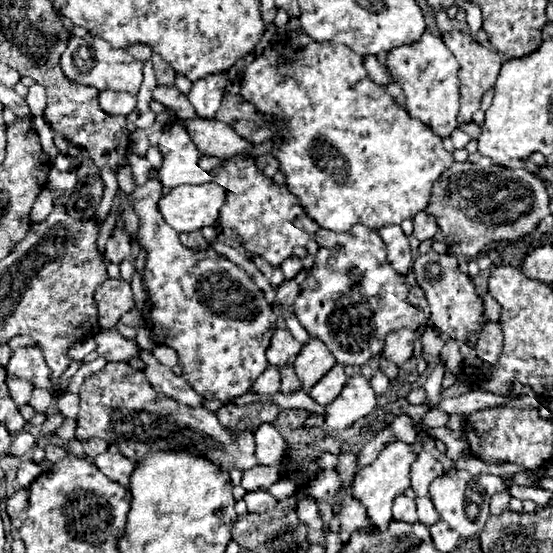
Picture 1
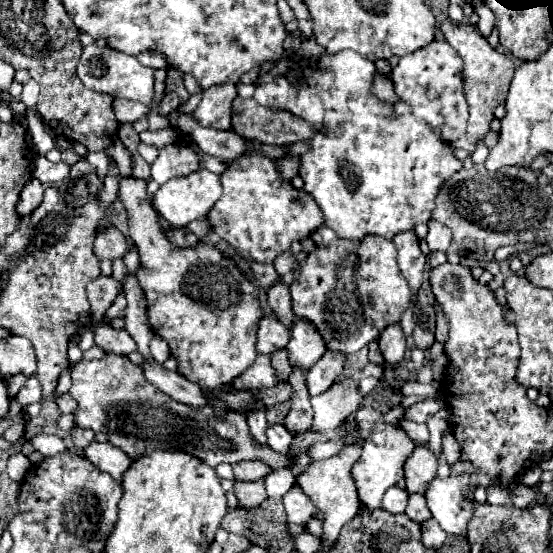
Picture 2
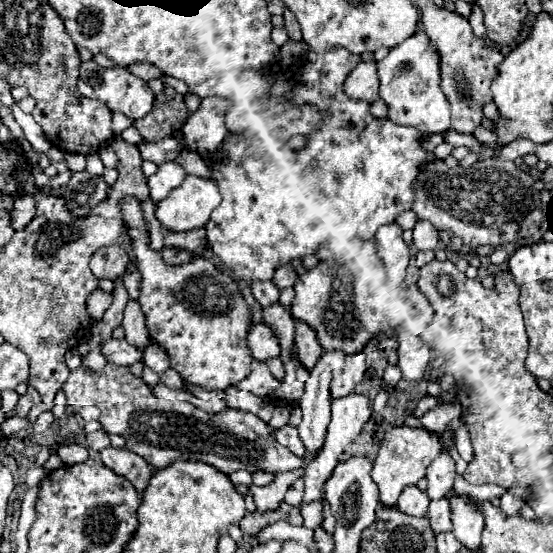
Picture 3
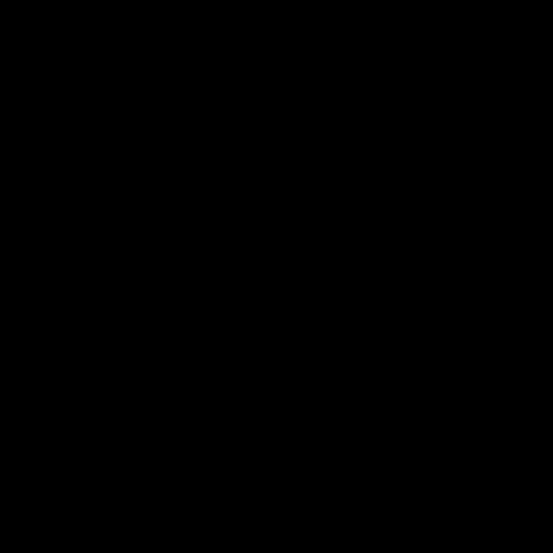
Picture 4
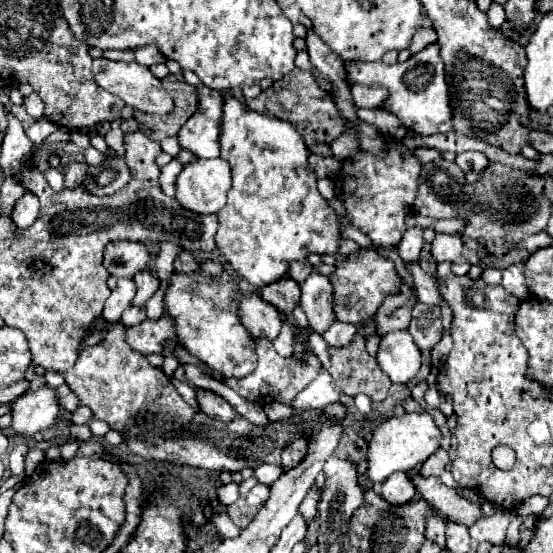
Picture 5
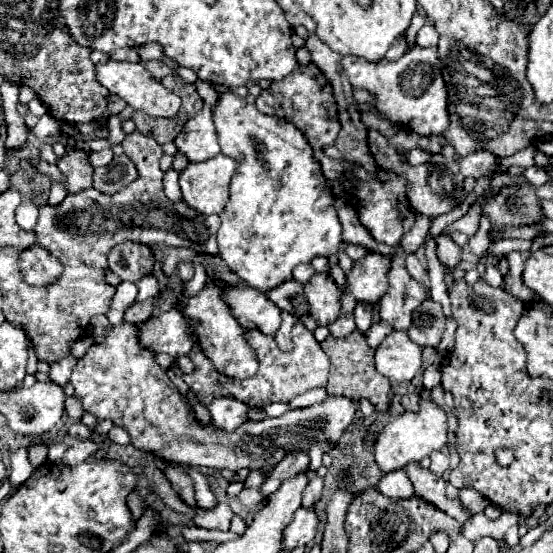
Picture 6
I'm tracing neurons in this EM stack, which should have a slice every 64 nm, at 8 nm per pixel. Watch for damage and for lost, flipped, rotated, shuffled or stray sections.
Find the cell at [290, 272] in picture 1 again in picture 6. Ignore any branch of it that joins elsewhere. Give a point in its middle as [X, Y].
[303, 274]

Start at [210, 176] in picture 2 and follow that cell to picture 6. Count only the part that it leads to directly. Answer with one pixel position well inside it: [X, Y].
[205, 186]

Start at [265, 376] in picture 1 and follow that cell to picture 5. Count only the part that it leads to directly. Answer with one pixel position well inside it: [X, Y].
[279, 379]

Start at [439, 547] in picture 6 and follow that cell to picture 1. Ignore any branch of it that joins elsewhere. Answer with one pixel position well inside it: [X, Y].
[427, 513]

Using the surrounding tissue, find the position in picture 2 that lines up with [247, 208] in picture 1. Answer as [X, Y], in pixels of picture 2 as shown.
[236, 201]

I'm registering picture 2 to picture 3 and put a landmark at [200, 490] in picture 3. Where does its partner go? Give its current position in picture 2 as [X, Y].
[184, 484]

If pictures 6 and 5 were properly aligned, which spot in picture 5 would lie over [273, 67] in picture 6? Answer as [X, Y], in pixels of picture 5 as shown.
[273, 67]

